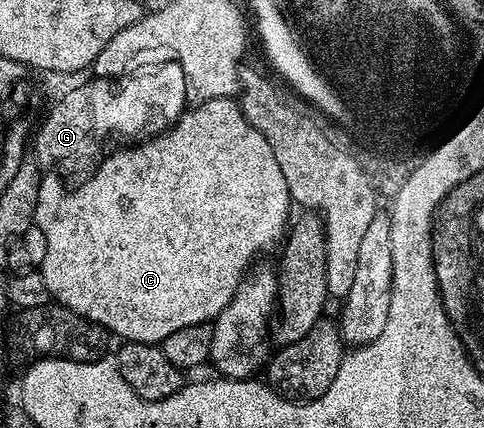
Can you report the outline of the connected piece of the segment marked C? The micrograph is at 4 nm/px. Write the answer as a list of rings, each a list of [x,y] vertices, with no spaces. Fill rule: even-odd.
[[[234,98],[209,99],[195,106],[199,107],[185,110],[174,126],[140,142],[140,147],[115,151],[108,159],[106,156],[95,168],[94,175],[80,182],[76,191],[63,187],[67,186],[64,180],[54,173],[44,174],[39,180],[34,226],[43,234],[41,274],[52,300],[58,306],[68,307],[73,313],[101,325],[112,336],[120,335],[118,338],[128,343],[159,345],[165,337],[169,337],[169,333],[177,333],[177,329],[185,329],[185,325],[211,323],[219,316],[221,309],[225,309],[225,305],[233,301],[245,272],[256,262],[255,254],[273,246],[275,242],[278,244],[289,227],[287,210],[292,210],[293,207],[291,194],[285,185],[285,177],[281,174],[281,165],[277,165],[273,149],[269,149],[269,141],[265,141],[265,137],[261,137],[261,133],[257,133],[257,129],[249,125]]]

